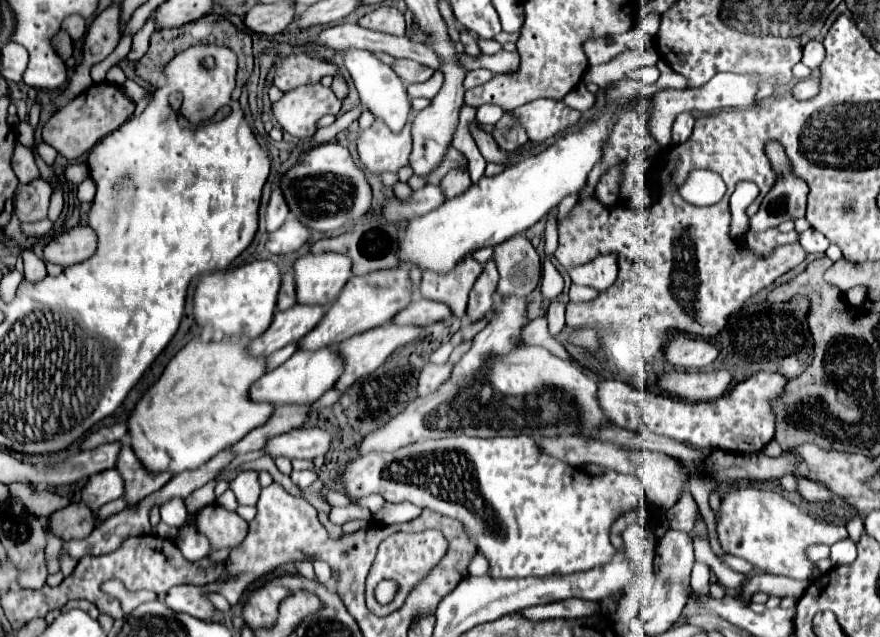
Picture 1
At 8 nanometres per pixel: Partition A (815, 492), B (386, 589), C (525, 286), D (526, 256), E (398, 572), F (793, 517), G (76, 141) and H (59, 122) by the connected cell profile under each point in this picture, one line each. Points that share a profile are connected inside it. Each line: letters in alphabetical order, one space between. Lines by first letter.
A
B
C D
E
F
G H

